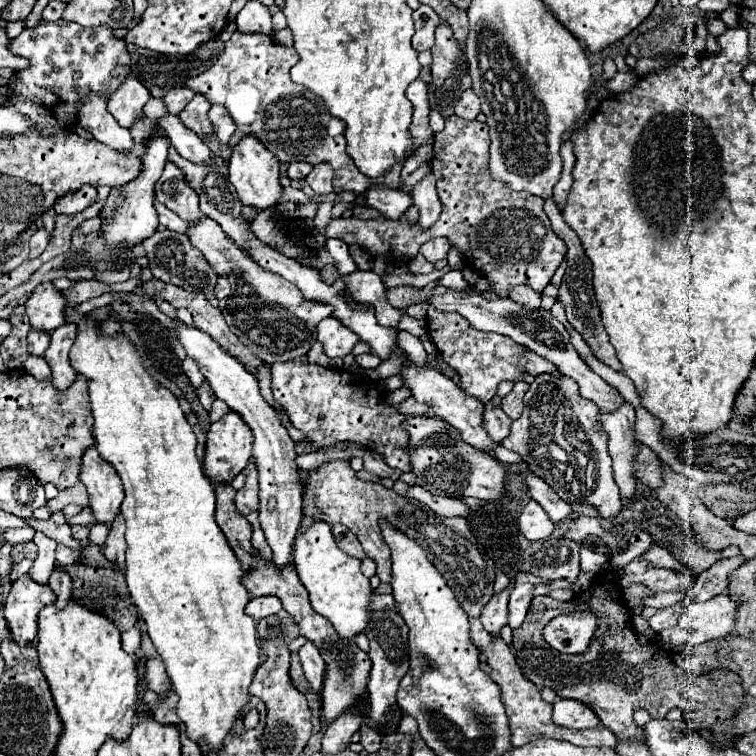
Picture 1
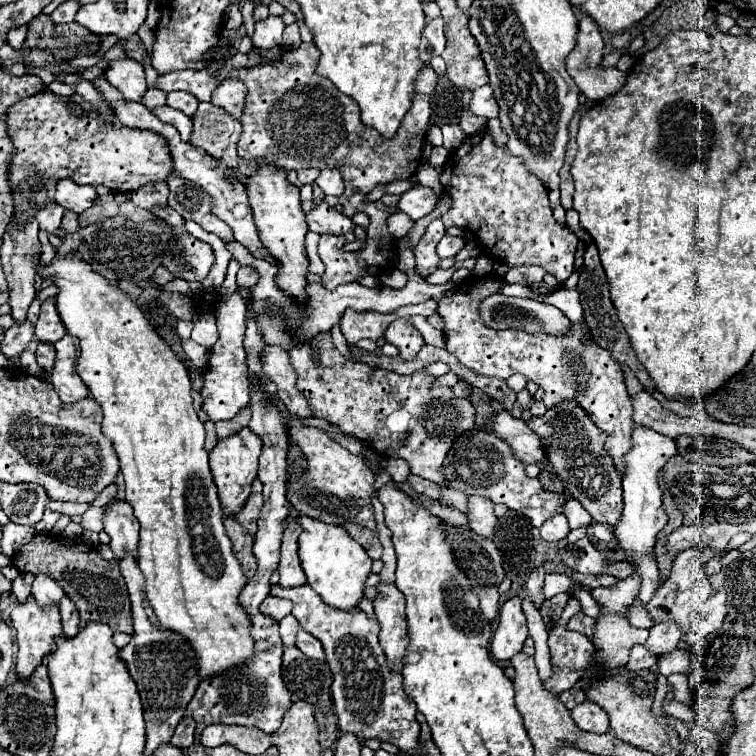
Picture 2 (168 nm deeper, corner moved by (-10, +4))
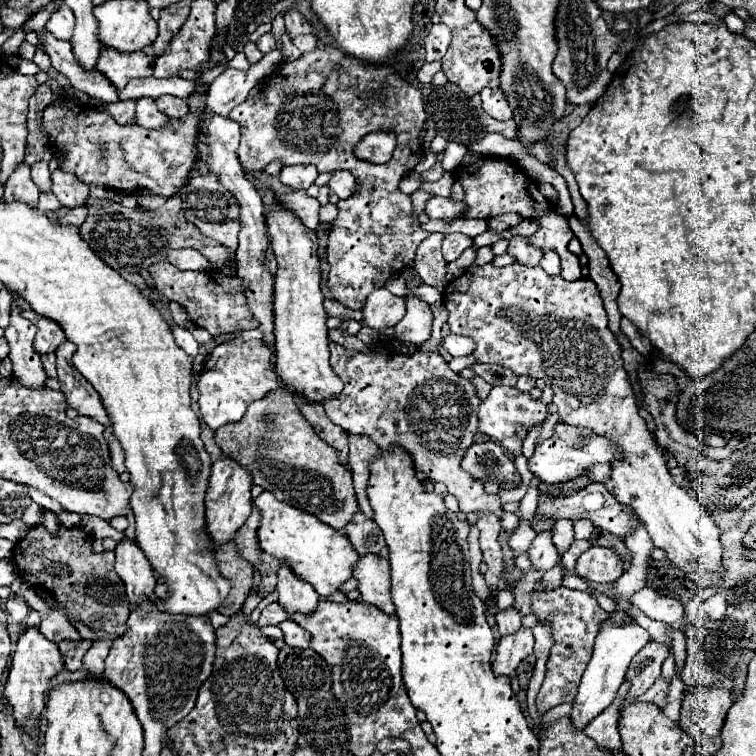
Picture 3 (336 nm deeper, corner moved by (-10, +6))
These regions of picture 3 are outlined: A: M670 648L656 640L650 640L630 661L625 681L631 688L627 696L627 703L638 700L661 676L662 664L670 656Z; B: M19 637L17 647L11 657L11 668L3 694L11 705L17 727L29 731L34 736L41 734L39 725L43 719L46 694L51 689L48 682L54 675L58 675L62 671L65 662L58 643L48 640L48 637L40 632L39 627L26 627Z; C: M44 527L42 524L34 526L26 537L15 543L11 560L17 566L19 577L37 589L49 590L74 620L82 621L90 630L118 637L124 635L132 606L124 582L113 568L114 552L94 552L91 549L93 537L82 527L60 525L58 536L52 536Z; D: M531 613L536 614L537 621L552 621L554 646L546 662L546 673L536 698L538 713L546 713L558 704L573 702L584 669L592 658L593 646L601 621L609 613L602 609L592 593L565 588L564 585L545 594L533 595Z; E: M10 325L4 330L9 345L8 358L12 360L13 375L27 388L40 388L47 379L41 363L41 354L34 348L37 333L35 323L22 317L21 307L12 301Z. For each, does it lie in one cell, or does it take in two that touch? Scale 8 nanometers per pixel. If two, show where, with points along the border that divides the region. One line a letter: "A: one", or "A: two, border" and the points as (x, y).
A: one
B: one
C: one
D: one
E: one

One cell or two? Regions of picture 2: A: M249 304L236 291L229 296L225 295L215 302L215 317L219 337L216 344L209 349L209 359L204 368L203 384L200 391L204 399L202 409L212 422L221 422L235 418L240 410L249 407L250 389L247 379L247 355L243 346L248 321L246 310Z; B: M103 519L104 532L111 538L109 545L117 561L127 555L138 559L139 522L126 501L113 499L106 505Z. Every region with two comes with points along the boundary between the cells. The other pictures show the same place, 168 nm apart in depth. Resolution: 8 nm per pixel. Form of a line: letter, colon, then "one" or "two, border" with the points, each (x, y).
A: one
B: one

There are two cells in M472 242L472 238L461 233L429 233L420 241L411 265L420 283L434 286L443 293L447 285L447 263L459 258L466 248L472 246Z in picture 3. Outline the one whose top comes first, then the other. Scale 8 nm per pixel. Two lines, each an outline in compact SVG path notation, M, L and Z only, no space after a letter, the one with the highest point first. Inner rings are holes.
M440 232L429 233L428 237L424 237L411 265L420 283L434 286L440 293L444 292L447 285L447 262L441 252L443 238L444 234Z
M453 233L444 235L441 252L446 262L453 262L459 258L460 254L462 254L466 248L472 246L472 242L473 239L465 234Z

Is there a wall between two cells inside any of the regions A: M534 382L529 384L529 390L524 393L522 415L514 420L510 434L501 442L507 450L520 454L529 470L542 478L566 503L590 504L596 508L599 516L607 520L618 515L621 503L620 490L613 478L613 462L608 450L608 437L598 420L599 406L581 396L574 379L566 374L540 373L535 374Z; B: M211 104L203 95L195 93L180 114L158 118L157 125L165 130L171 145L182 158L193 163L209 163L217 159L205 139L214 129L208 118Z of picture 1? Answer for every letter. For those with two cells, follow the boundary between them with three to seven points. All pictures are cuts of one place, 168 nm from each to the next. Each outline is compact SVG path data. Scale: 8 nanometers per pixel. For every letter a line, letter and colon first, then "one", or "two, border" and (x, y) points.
A: one
B: two, border (178, 115), (184, 125), (204, 139)

